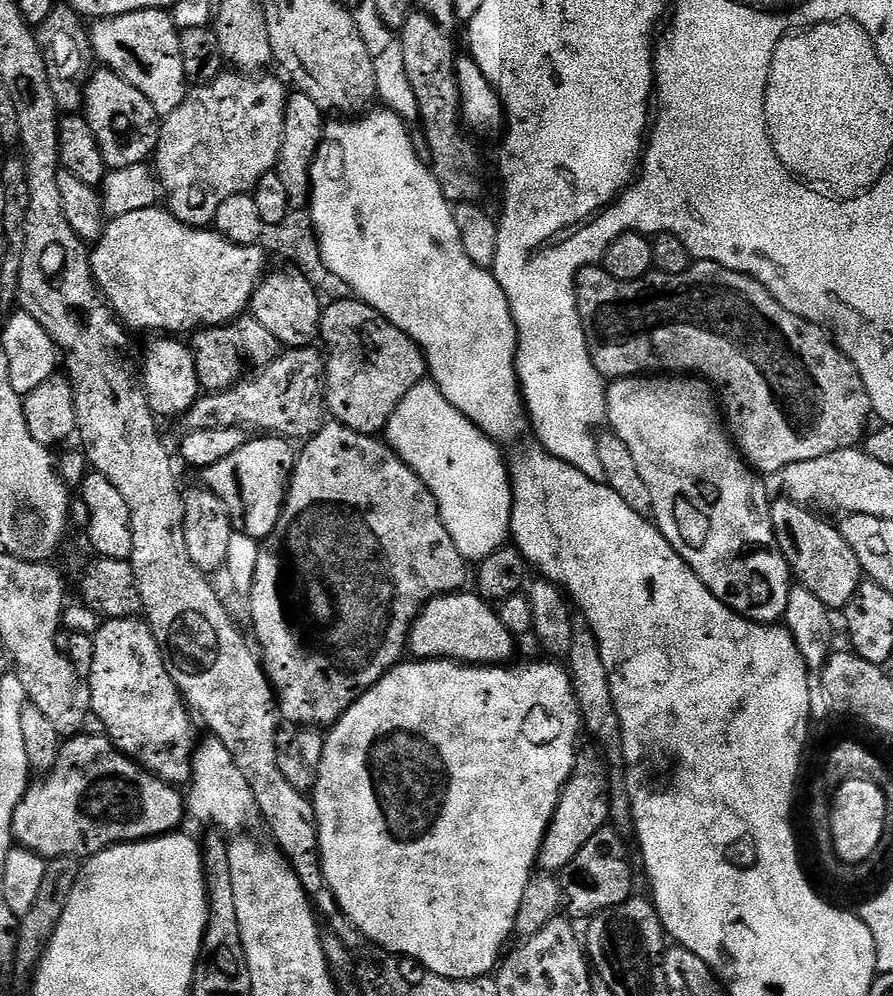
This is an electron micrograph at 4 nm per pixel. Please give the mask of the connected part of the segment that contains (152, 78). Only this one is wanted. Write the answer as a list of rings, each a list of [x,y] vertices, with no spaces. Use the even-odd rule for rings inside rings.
[[[163,8],[138,10],[121,16],[101,16],[90,28],[92,54],[103,67],[126,78],[126,82],[130,82],[130,86],[134,86],[134,90],[142,90],[142,94],[146,94],[146,98],[150,98],[150,106],[154,106],[156,113],[163,118],[169,116],[174,110],[178,110],[178,106],[182,106],[184,97],[190,91],[190,83],[186,70],[183,68],[180,34],[181,29],[177,28],[171,15]]]

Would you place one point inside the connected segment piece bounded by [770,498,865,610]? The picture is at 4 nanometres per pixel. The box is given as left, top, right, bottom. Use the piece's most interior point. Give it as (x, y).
(821, 561)

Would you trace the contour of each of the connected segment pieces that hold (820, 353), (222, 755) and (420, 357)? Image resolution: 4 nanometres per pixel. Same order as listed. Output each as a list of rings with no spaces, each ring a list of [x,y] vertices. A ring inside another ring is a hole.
[[[696,260],[686,270],[686,274],[662,274],[656,272],[643,276],[634,282],[622,282],[604,271],[603,267],[593,266],[581,268],[576,275],[576,309],[582,322],[582,330],[586,334],[586,342],[590,350],[590,358],[605,381],[625,380],[631,376],[646,376],[649,374],[695,374],[708,381],[718,393],[723,415],[726,417],[726,428],[730,433],[739,453],[757,473],[783,473],[786,466],[794,466],[796,462],[810,462],[811,458],[822,458],[822,454],[834,454],[838,450],[857,447],[869,431],[868,416],[873,415],[870,394],[866,394],[866,386],[858,374],[858,370],[844,353],[836,347],[835,340],[825,329],[817,324],[790,314],[765,290],[754,278],[741,272],[730,270],[721,264],[709,260]]]
[[[211,734],[205,735],[199,741],[198,747],[192,754],[192,778],[190,787],[186,792],[186,812],[200,824],[213,824],[213,829],[221,833],[236,832],[232,834],[244,834],[257,823],[261,823],[262,817],[258,806],[254,802],[254,794],[246,778],[242,778],[242,770],[234,766],[234,758],[230,758],[230,750],[222,746],[222,742]]]
[[[359,298],[336,300],[320,313],[320,335],[323,351],[326,353],[324,374],[324,398],[326,412],[335,423],[346,426],[358,434],[376,436],[388,427],[394,410],[414,390],[414,386],[425,383],[428,364],[419,346],[398,330],[386,317],[378,314],[369,304]]]

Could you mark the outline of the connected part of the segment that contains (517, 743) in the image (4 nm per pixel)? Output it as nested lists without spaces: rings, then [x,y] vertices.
[[[548,658],[543,659],[536,660],[533,664],[513,663],[511,666],[469,666],[450,660],[421,660],[411,662],[412,664],[401,662],[385,674],[370,691],[362,694],[362,698],[355,700],[350,706],[350,710],[346,710],[346,714],[342,714],[342,718],[331,725],[330,731],[327,733],[327,735],[329,734],[328,741],[325,742],[324,749],[320,752],[320,768],[318,764],[314,803],[318,838],[320,839],[320,865],[324,868],[324,877],[328,887],[331,888],[334,898],[340,909],[346,914],[346,918],[350,918],[352,925],[364,935],[365,941],[372,943],[373,940],[378,947],[385,948],[388,952],[397,952],[400,956],[409,956],[410,959],[417,960],[431,975],[445,976],[451,980],[476,980],[479,976],[488,976],[501,963],[502,953],[505,951],[504,943],[510,938],[513,939],[516,930],[516,915],[518,906],[522,902],[522,890],[526,890],[529,880],[534,875],[544,835],[560,801],[560,791],[564,789],[564,783],[570,779],[576,768],[578,751],[576,739],[582,736],[582,721],[576,705],[576,695],[572,689],[572,677],[563,663],[553,662]]]

